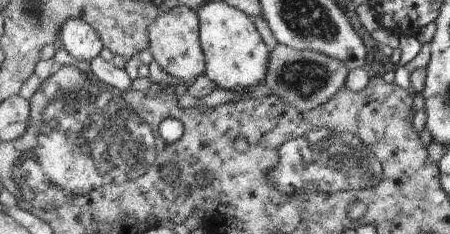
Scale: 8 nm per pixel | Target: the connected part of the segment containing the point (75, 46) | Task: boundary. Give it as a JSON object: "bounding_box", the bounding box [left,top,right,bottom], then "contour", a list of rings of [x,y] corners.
{"bounding_box":[57,17,104,62],"contour":[[[69,17],[59,25],[57,38],[61,40],[61,47],[78,62],[91,62],[104,48],[95,29],[77,17]]]}

